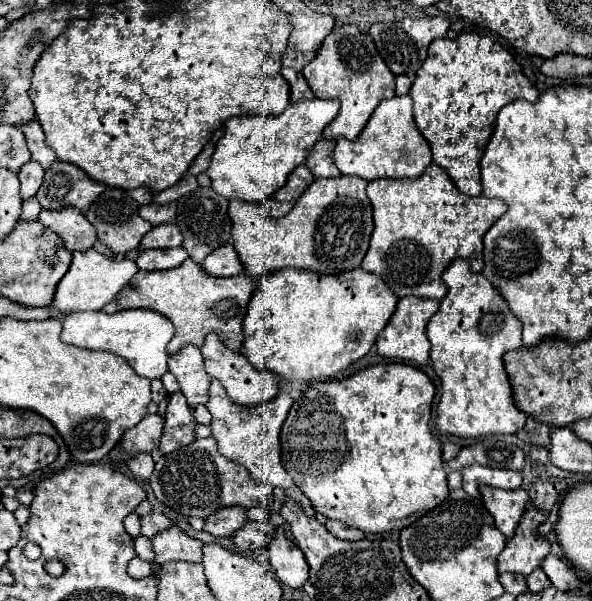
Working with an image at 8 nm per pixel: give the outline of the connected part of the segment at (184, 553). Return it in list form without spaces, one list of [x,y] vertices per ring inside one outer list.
[[[169,527],[161,535],[153,537],[153,551],[155,551],[155,563],[161,567],[171,561],[189,561],[189,563],[201,563],[201,549],[203,543],[185,535],[177,527]]]

